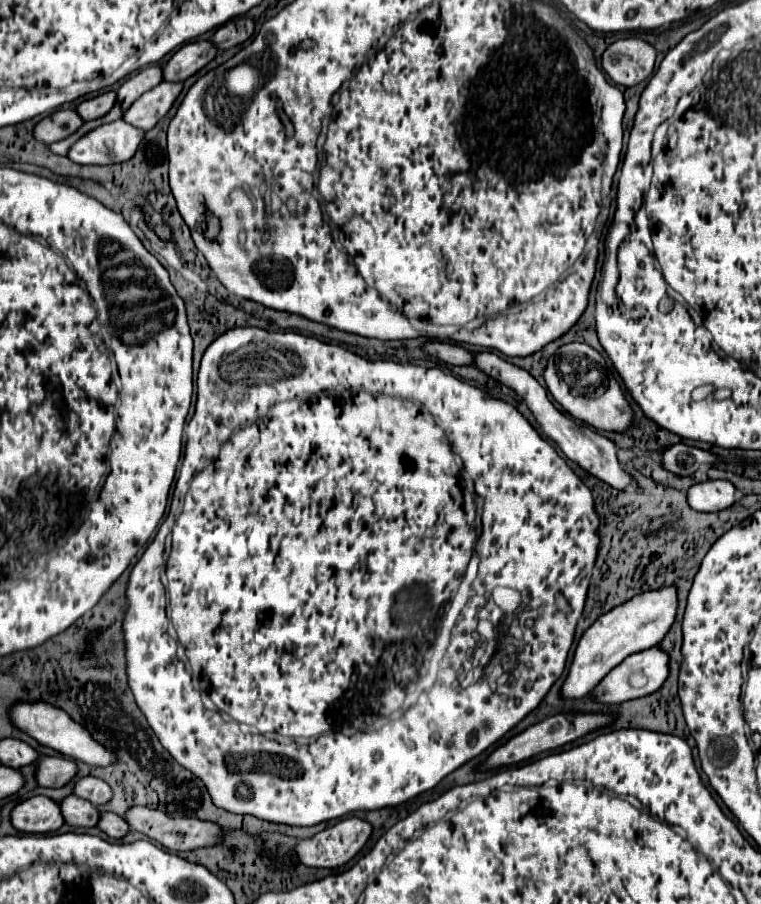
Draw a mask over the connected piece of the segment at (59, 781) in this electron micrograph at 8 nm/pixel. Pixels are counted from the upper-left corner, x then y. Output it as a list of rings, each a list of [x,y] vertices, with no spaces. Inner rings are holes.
[[[41,757],[37,765],[37,781],[41,787],[65,787],[79,773],[77,763],[65,757]]]

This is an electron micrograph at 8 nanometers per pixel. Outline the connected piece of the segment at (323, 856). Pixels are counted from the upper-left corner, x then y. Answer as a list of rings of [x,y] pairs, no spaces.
[[[349,817],[333,827],[323,829],[311,839],[297,843],[297,859],[313,869],[337,869],[351,861],[367,843],[371,825],[363,819]]]

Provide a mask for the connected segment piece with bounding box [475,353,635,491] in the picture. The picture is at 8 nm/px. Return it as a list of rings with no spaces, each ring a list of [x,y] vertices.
[[[475,353],[475,367],[481,369],[483,373],[487,373],[489,377],[493,377],[495,381],[501,381],[501,383],[505,383],[507,387],[515,389],[515,393],[525,399],[527,407],[529,407],[531,413],[535,415],[535,419],[537,419],[537,423],[541,425],[543,433],[545,433],[549,439],[553,439],[553,441],[559,445],[559,449],[561,449],[571,461],[575,461],[581,469],[585,469],[587,473],[595,475],[597,479],[605,481],[607,485],[611,485],[613,489],[619,489],[619,491],[623,491],[623,489],[627,489],[629,485],[635,483],[635,479],[619,465],[615,443],[613,443],[611,439],[599,435],[597,431],[593,431],[589,425],[583,425],[583,423],[579,423],[579,421],[575,421],[575,419],[563,415],[561,411],[557,411],[555,405],[547,399],[547,391],[545,391],[525,369],[519,369],[519,367],[507,363],[505,359],[497,357],[495,353]]]

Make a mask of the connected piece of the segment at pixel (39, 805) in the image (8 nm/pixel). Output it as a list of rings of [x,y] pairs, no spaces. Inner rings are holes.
[[[31,797],[13,809],[13,827],[21,833],[53,833],[65,823],[59,803],[49,797]]]

